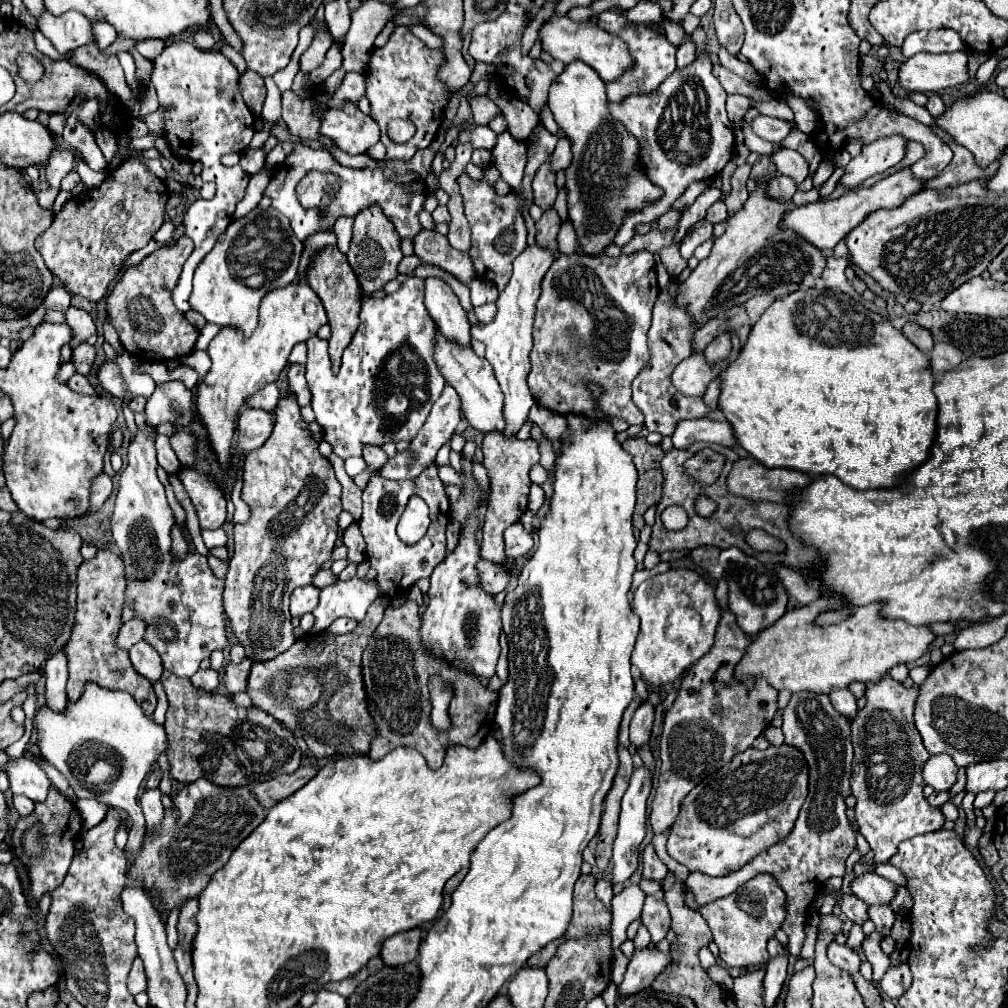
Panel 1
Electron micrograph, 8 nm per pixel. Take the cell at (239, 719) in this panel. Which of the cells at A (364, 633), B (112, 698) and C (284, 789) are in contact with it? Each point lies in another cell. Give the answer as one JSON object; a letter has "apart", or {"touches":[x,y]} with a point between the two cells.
{"A":{"touches":[275,718]},"B":{"touches":[167,736]},"C":{"touches":[277,776]}}

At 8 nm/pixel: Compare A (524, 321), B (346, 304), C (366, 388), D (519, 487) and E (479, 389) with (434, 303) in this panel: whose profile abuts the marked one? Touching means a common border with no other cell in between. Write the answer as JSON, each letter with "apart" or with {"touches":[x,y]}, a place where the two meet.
{"A":{"touches":[470,333]},"B":"apart","C":{"touches":[426,307]},"D":"apart","E":{"touches":[452,339]}}

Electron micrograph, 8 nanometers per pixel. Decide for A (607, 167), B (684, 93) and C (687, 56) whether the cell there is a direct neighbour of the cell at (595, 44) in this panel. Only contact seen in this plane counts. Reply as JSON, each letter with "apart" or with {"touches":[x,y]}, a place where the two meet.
{"A":{"touches":[590,66]},"B":"apart","C":"apart"}

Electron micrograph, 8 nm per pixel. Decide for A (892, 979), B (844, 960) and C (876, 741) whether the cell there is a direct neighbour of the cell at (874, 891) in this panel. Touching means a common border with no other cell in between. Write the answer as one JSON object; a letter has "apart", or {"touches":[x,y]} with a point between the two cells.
{"A":"apart","B":"apart","C":{"touches":[864,873]}}

